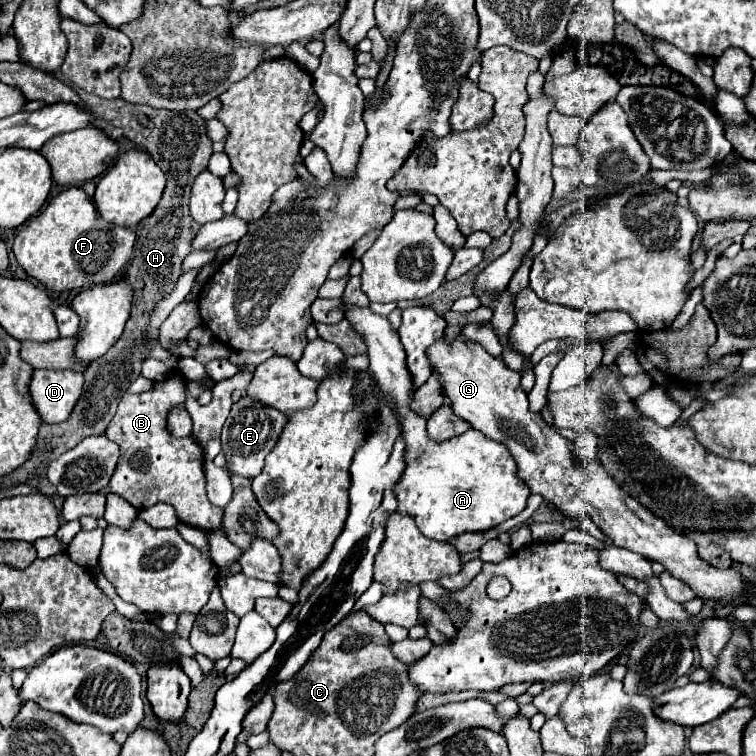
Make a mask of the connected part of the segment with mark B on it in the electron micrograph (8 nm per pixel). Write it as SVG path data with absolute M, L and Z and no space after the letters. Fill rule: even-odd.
M179 373L147 393L123 395L119 409L109 423L105 435L121 447L121 461L111 477L107 493L115 493L129 501L137 509L147 509L157 503L171 503L177 519L203 531L215 531L221 527L223 509L209 503L205 491L203 447L193 437L177 439L167 431L167 411L185 403L185 381Z

